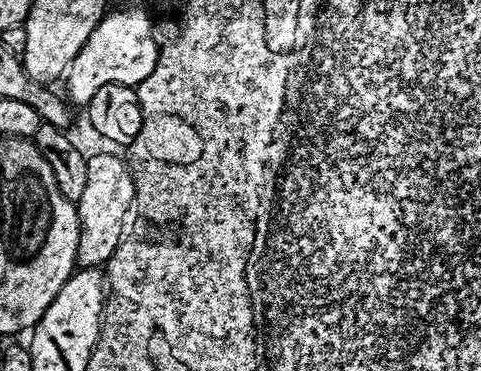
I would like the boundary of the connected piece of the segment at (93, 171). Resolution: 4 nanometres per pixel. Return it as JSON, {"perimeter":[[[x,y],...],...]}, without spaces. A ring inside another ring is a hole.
{"perimeter":[[[95,154],[87,158],[87,176],[85,188],[77,199],[79,212],[79,247],[77,248],[77,262],[83,268],[102,267],[113,256],[119,247],[119,241],[125,233],[123,217],[129,214],[135,200],[135,182],[131,178],[131,168],[122,157],[115,154]]]}

